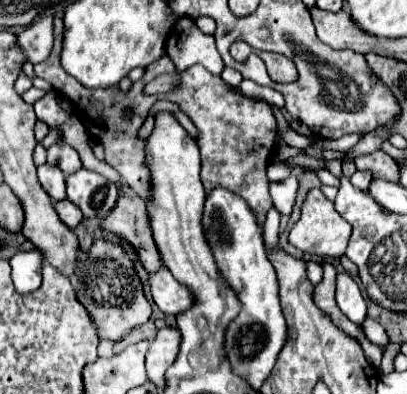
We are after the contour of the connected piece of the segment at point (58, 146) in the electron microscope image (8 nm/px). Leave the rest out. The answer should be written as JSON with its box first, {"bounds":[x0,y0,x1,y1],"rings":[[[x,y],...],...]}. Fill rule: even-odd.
{"bounds":[47,143,81,175],"rings":[[[55,143],[47,149],[47,163],[59,167],[65,175],[71,175],[81,167],[77,151],[65,143]]]}

